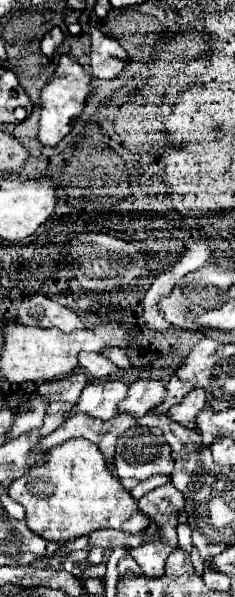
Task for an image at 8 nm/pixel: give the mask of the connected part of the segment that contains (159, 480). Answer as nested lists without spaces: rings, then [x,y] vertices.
[[[153,475],[153,477],[141,481],[137,487],[133,487],[133,489],[131,489],[131,495],[133,495],[135,499],[141,499],[145,493],[149,493],[149,491],[153,491],[153,489],[157,489],[157,487],[163,487],[163,485],[167,485],[167,483],[171,483],[171,475]]]

